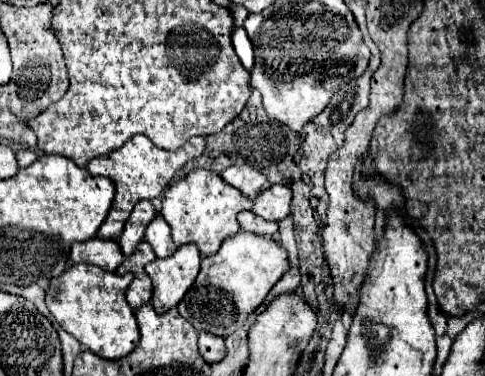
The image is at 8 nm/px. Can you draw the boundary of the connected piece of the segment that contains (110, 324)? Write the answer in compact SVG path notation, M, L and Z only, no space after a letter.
M75 264L63 276L51 280L45 302L49 312L79 344L87 346L93 354L105 360L119 360L127 356L139 342L139 328L135 322L133 308L125 300L131 274L111 274L93 264Z

